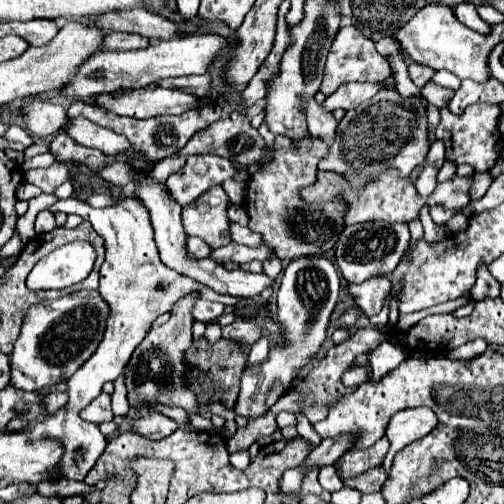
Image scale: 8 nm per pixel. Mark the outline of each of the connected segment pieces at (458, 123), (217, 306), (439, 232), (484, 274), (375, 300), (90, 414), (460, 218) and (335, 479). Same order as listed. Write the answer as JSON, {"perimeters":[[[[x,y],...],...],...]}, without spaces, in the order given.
{"perimeters":[[[[476,103],[470,105],[462,115],[450,115],[450,109],[440,109],[442,121],[436,127],[436,137],[446,141],[446,159],[454,161],[456,165],[468,163],[472,165],[478,173],[488,171],[498,155],[496,155],[496,143],[499,143],[502,136],[498,129],[498,115],[500,109],[498,105],[486,105],[486,103]]],[[[198,299],[198,303],[194,305],[194,311],[192,311],[192,317],[194,317],[196,321],[208,323],[210,319],[218,317],[220,313],[222,313],[222,303],[210,303],[210,301]]],[[[424,206],[422,208],[419,219],[424,229],[424,238],[428,242],[433,243],[436,241],[443,240],[446,237],[446,228],[444,226],[436,225],[436,223],[434,223],[430,216],[428,207]]],[[[482,263],[482,267],[478,267],[476,283],[468,291],[468,297],[470,297],[470,301],[482,301],[482,299],[496,297],[496,295],[500,295],[500,283],[490,275],[488,265]]],[[[372,277],[364,283],[348,285],[348,289],[350,289],[350,295],[352,295],[354,303],[358,303],[358,307],[362,307],[362,311],[370,317],[370,315],[380,313],[384,301],[390,295],[392,285],[390,285],[388,277],[382,277],[382,279]]],[[[106,393],[98,395],[86,409],[82,409],[82,419],[92,421],[96,425],[100,425],[104,421],[112,421],[114,413],[110,411],[110,397]]],[[[462,213],[455,215],[446,224],[447,231],[450,233],[456,233],[458,231],[464,231],[468,226],[468,218]]],[[[328,465],[322,467],[318,474],[318,481],[326,491],[330,491],[330,493],[334,493],[334,491],[338,491],[338,489],[342,489],[342,479],[338,477],[338,473],[336,469],[334,469],[334,465]]]]}

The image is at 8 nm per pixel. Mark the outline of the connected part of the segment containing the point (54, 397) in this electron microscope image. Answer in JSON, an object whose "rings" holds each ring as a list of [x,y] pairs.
{"rings":[[[50,391],[48,395],[44,395],[40,406],[44,408],[47,413],[54,413],[58,407],[62,407],[62,403],[66,403],[66,393]]]}

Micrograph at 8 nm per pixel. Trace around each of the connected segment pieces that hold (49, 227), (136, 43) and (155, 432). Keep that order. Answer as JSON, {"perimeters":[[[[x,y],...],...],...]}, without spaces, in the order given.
{"perimeters":[[[[48,210],[41,211],[35,220],[34,229],[37,235],[48,233],[56,228],[56,221],[54,215]]],[[[108,33],[106,37],[106,47],[110,51],[134,51],[148,47],[150,41],[142,35],[132,35],[132,33]]],[[[162,413],[142,415],[140,419],[132,421],[130,425],[132,425],[134,431],[138,431],[138,433],[150,437],[150,439],[162,439],[164,437],[162,431],[176,431],[176,429],[180,429],[180,425],[174,419],[170,419],[170,417],[162,415]]]]}

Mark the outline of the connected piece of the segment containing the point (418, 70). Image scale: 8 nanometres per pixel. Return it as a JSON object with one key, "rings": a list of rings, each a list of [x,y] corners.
{"rings":[[[412,61],[412,63],[408,63],[408,73],[410,73],[410,79],[416,83],[416,87],[424,87],[426,83],[432,81],[436,71],[432,67],[426,67],[426,65]]]}

